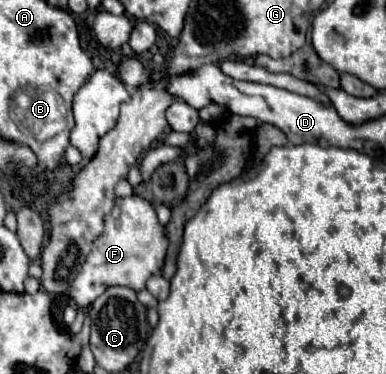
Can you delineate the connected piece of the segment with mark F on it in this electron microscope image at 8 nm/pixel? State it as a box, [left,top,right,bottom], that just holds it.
[70,195,166,309]

